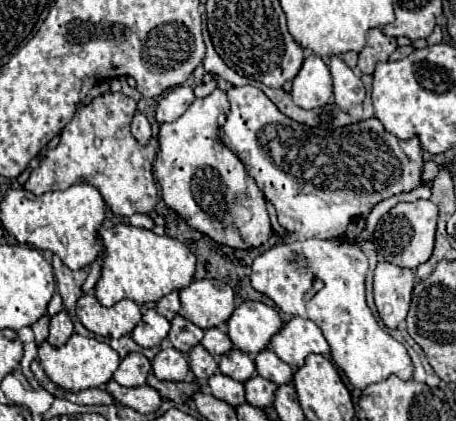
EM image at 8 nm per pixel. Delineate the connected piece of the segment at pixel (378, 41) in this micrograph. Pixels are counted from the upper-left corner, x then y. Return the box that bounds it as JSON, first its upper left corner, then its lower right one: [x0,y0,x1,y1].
[358,28,396,74]

